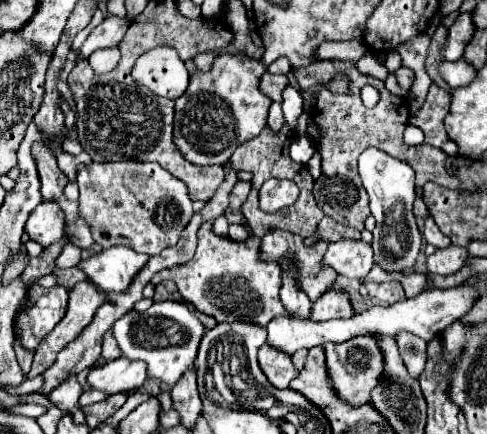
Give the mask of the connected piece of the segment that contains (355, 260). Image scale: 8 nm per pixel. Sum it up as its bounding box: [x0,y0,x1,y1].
[324,239,374,277]

